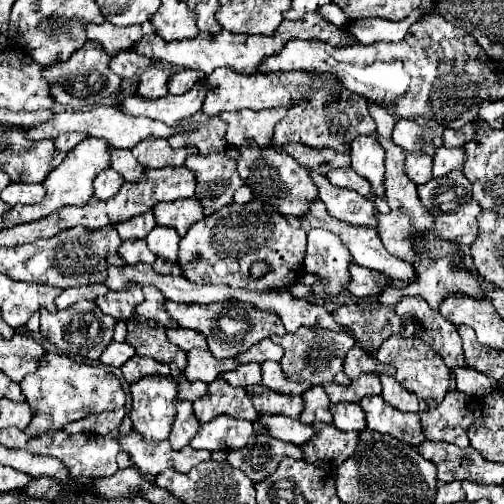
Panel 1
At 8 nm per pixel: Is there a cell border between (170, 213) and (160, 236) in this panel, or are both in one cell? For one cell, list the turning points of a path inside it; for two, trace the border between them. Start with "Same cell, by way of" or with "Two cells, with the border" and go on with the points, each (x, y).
Two cells, with the border (157, 225), (175, 228), (175, 231), (178, 231), (178, 234), (181, 237)

